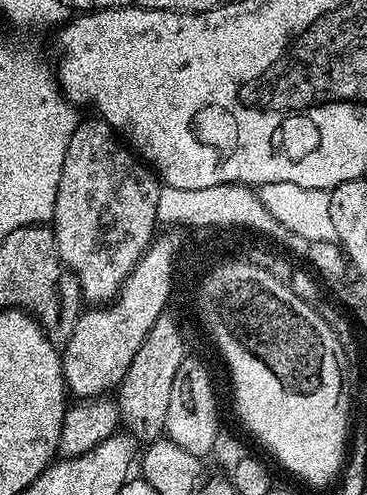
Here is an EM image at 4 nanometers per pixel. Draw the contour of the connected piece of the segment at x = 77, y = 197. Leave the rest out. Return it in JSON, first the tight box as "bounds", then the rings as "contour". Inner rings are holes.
{"bounds":[51,117,162,305],"contour":[[[100,117],[92,118],[93,119],[87,120],[86,123],[85,120],[78,122],[75,133],[71,133],[71,141],[67,145],[67,153],[63,157],[63,173],[59,177],[57,200],[55,201],[51,226],[53,228],[53,236],[57,242],[59,257],[79,281],[82,296],[84,296],[88,302],[90,299],[90,304],[105,305],[121,294],[121,288],[125,286],[125,282],[135,269],[135,265],[141,260],[141,256],[145,254],[145,250],[149,248],[149,244],[152,243],[155,238],[153,226],[157,227],[159,223],[156,217],[156,206],[158,204],[162,184],[159,182],[156,174],[122,142],[110,123],[105,122],[105,120]]]}

